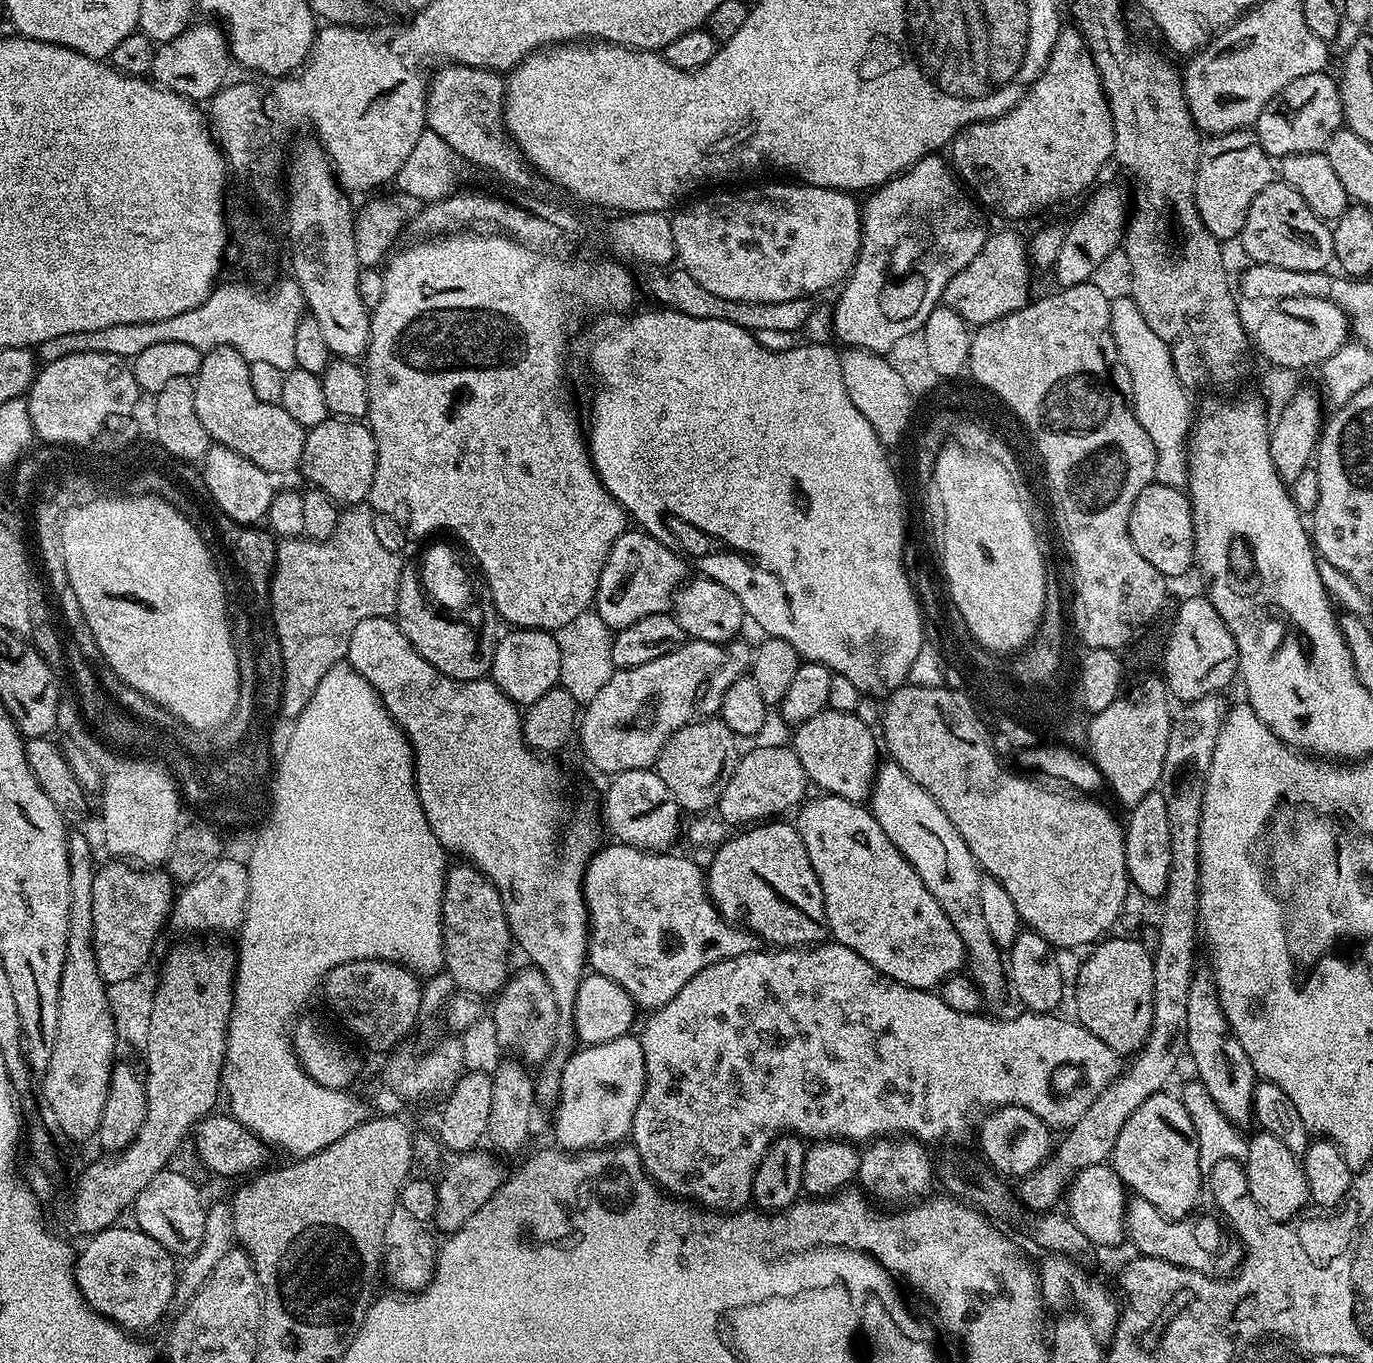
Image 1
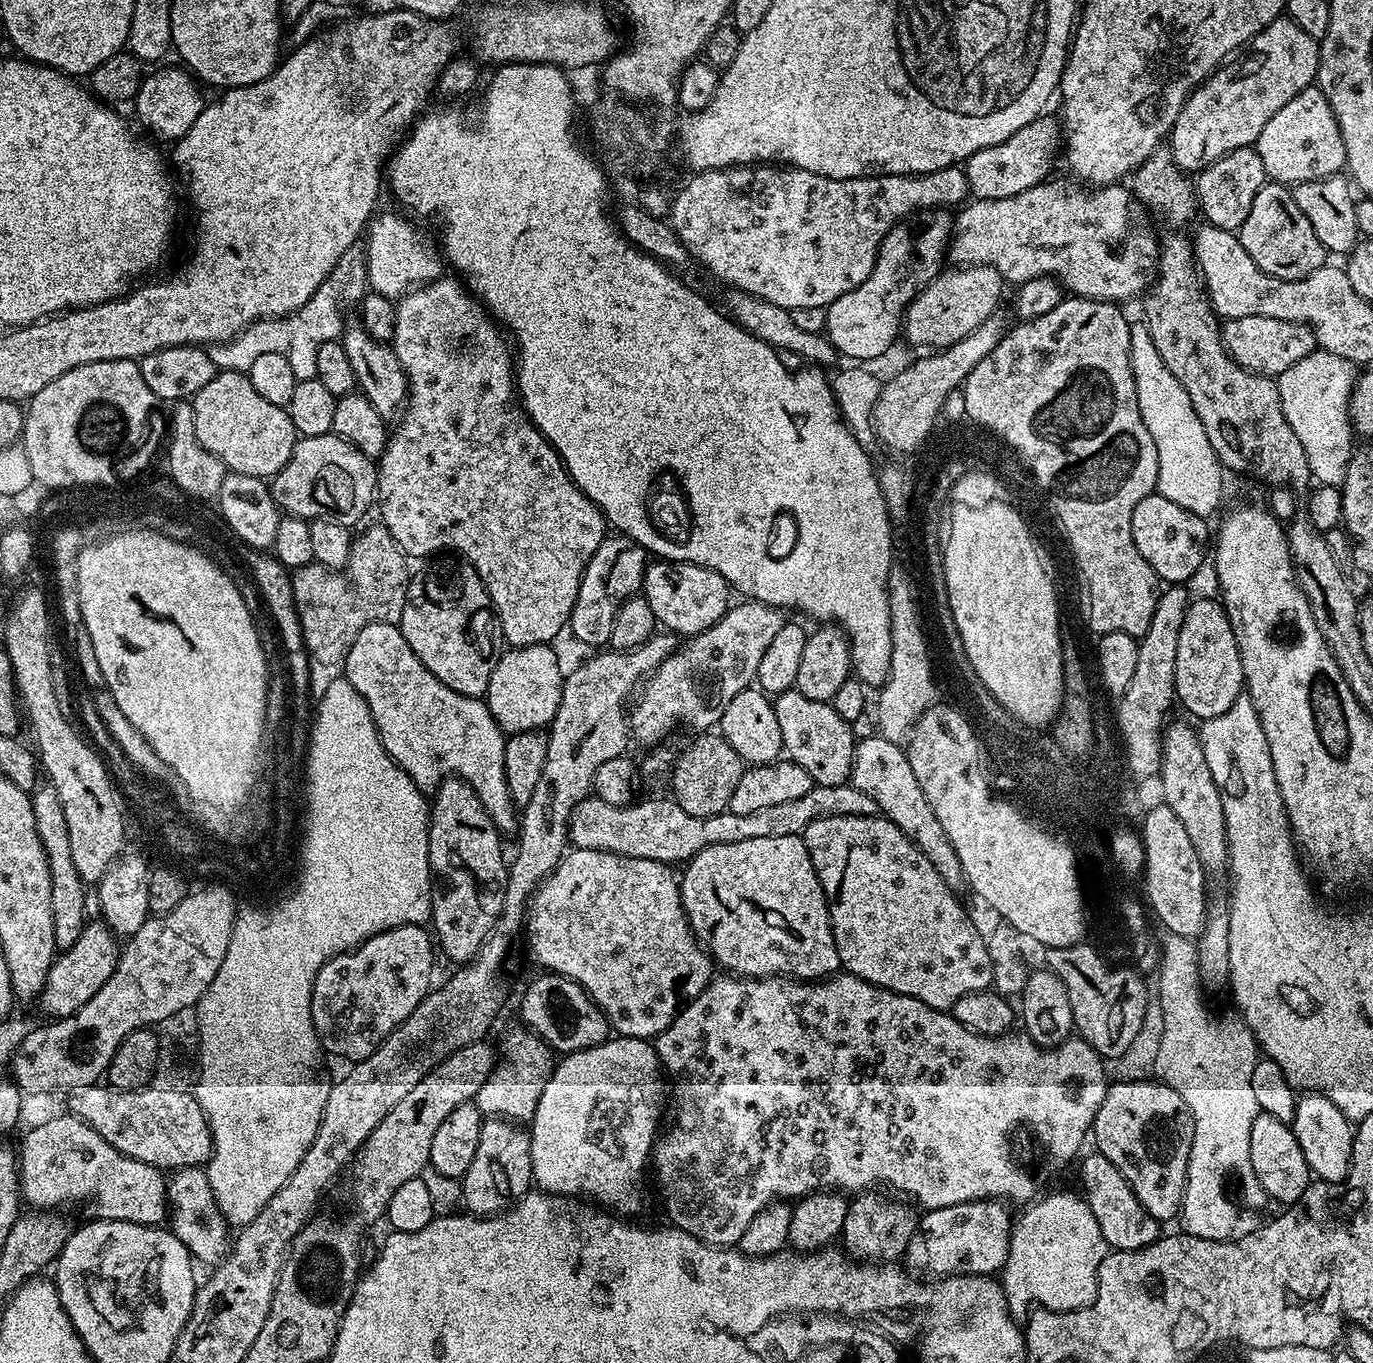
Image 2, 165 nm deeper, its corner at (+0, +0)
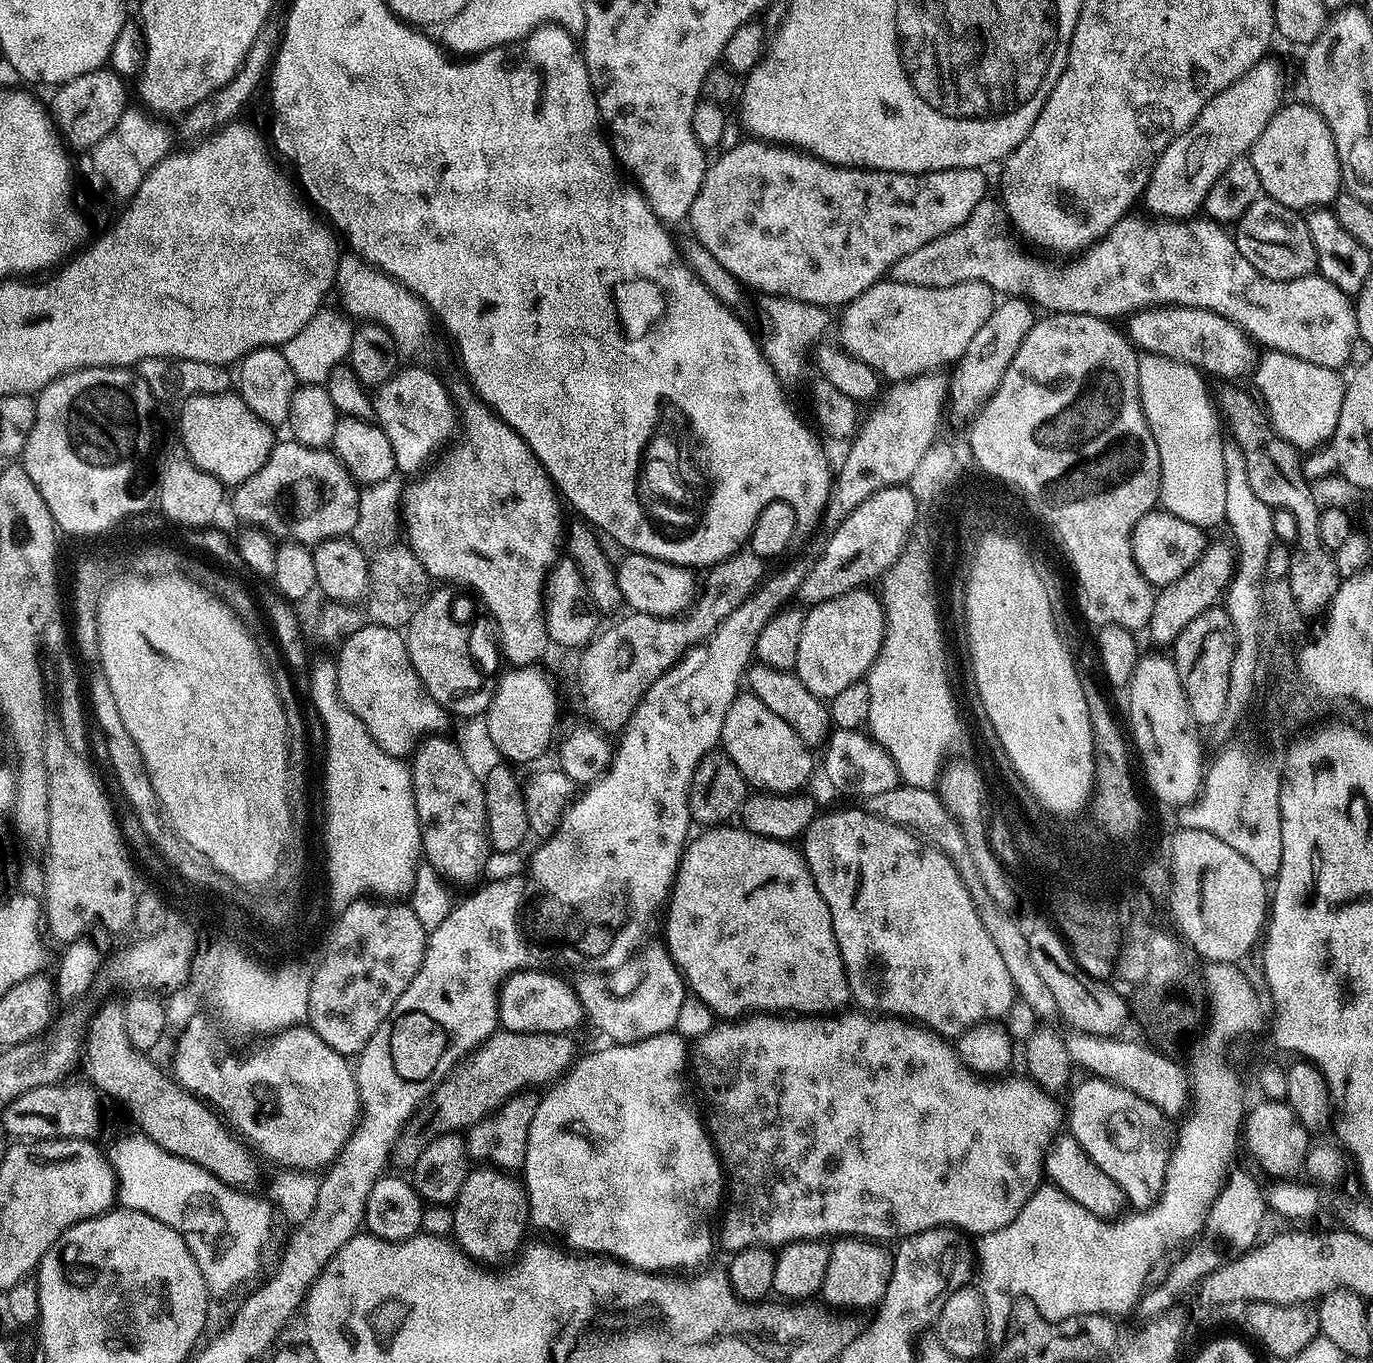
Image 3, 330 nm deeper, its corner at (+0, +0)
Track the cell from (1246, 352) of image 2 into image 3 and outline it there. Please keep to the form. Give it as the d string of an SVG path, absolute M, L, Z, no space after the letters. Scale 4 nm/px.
M1142 308L1131 313L1126 323L1126 336L1141 353L1181 360L1184 364L1199 368L1209 377L1240 376L1248 367L1248 371L1253 367L1258 356L1253 341L1239 326L1205 308Z

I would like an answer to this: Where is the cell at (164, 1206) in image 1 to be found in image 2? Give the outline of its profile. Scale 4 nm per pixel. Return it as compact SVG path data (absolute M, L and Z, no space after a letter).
M65 1114L32 1128L24 1136L24 1145L19 1145L20 1191L25 1205L36 1210L60 1210L63 1204L80 1204L89 1200L97 1217L101 1220L121 1220L135 1224L160 1226L169 1219L170 1201L168 1199L169 1181L159 1168L146 1162L131 1160L102 1138L85 1120Z

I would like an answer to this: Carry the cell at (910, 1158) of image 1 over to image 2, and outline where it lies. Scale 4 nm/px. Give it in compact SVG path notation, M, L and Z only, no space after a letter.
M865 1190L851 1197L846 1210L842 1248L857 1262L896 1262L905 1255L915 1232L918 1212L911 1203L895 1200L900 1199L895 1195L883 1196L876 1191L880 1190Z

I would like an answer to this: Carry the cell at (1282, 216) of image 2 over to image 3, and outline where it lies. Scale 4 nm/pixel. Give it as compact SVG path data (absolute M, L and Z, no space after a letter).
M1267 198L1255 200L1235 225L1234 239L1242 258L1271 280L1293 280L1317 271L1316 251L1307 219L1297 209Z

